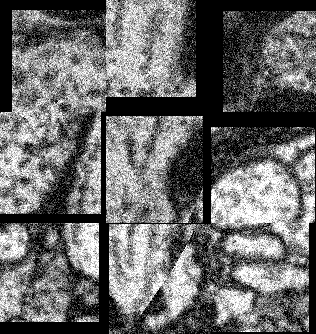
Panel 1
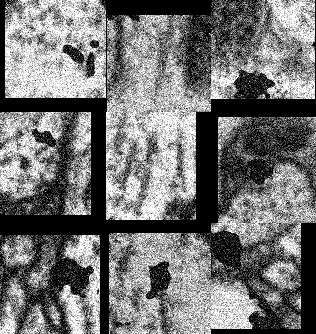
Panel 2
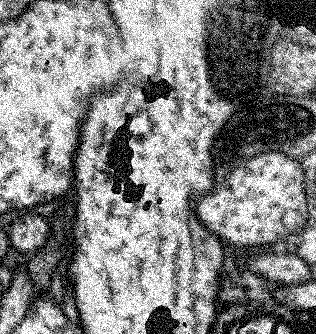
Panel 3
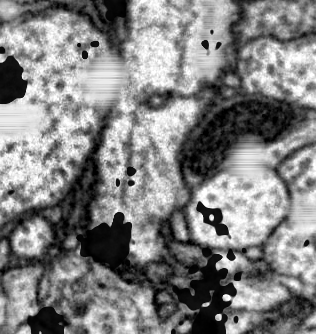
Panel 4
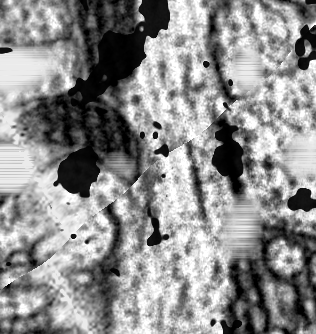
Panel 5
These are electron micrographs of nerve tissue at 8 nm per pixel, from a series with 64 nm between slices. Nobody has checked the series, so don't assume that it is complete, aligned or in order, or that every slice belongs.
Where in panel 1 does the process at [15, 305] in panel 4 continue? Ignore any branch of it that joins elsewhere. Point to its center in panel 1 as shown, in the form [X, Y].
[7, 286]

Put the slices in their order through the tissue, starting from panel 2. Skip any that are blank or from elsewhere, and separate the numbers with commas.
2, 3, 5, 1, 4

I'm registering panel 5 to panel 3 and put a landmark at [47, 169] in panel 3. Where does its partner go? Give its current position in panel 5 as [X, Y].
[270, 193]

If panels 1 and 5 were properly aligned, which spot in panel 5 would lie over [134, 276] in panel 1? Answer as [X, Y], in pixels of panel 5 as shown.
[167, 277]

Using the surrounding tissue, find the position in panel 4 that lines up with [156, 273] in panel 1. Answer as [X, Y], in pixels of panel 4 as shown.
[163, 255]

